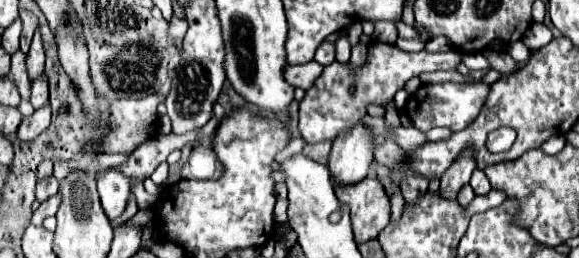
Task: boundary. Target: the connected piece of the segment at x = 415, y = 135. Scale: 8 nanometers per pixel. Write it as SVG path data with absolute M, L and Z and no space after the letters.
M409 126L409 128L397 128L393 130L393 138L399 142L401 148L405 148L407 152L413 152L413 148L421 148L421 144L429 144L427 136L423 132L419 132L417 128Z

